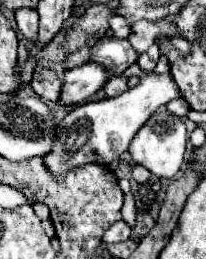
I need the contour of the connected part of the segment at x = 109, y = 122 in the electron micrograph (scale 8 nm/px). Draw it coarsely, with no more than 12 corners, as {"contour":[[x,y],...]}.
{"contour":[[169,73],[119,97],[77,105],[43,159],[57,179],[127,151],[177,97]]}

